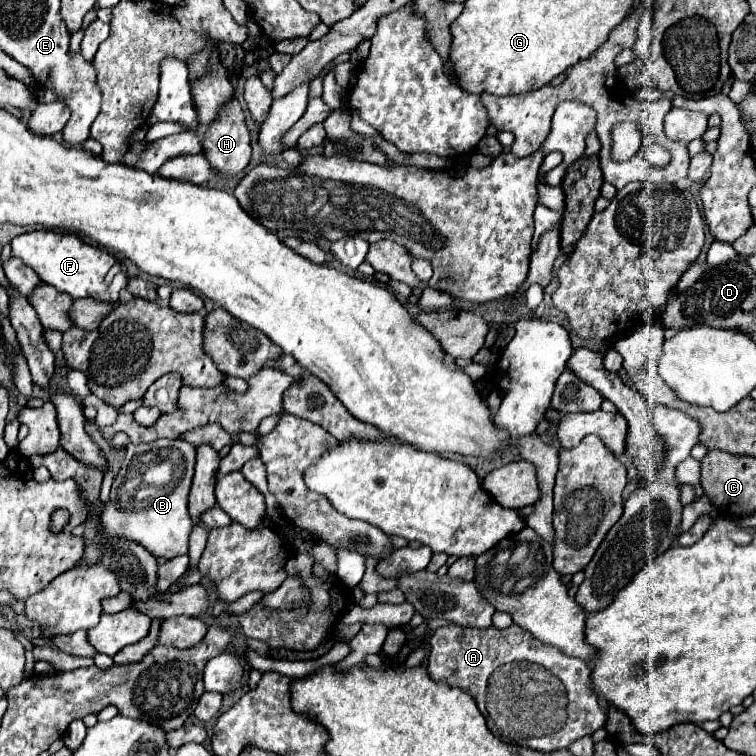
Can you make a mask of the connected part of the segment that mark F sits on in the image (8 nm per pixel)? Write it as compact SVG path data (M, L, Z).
M30 231L14 237L10 245L12 245L12 257L22 259L40 275L44 283L72 295L72 299L94 297L98 301L118 301L120 289L126 285L126 273L124 281L110 281L110 283L104 281L106 273L116 263L116 259L108 251L84 243L76 233Z

